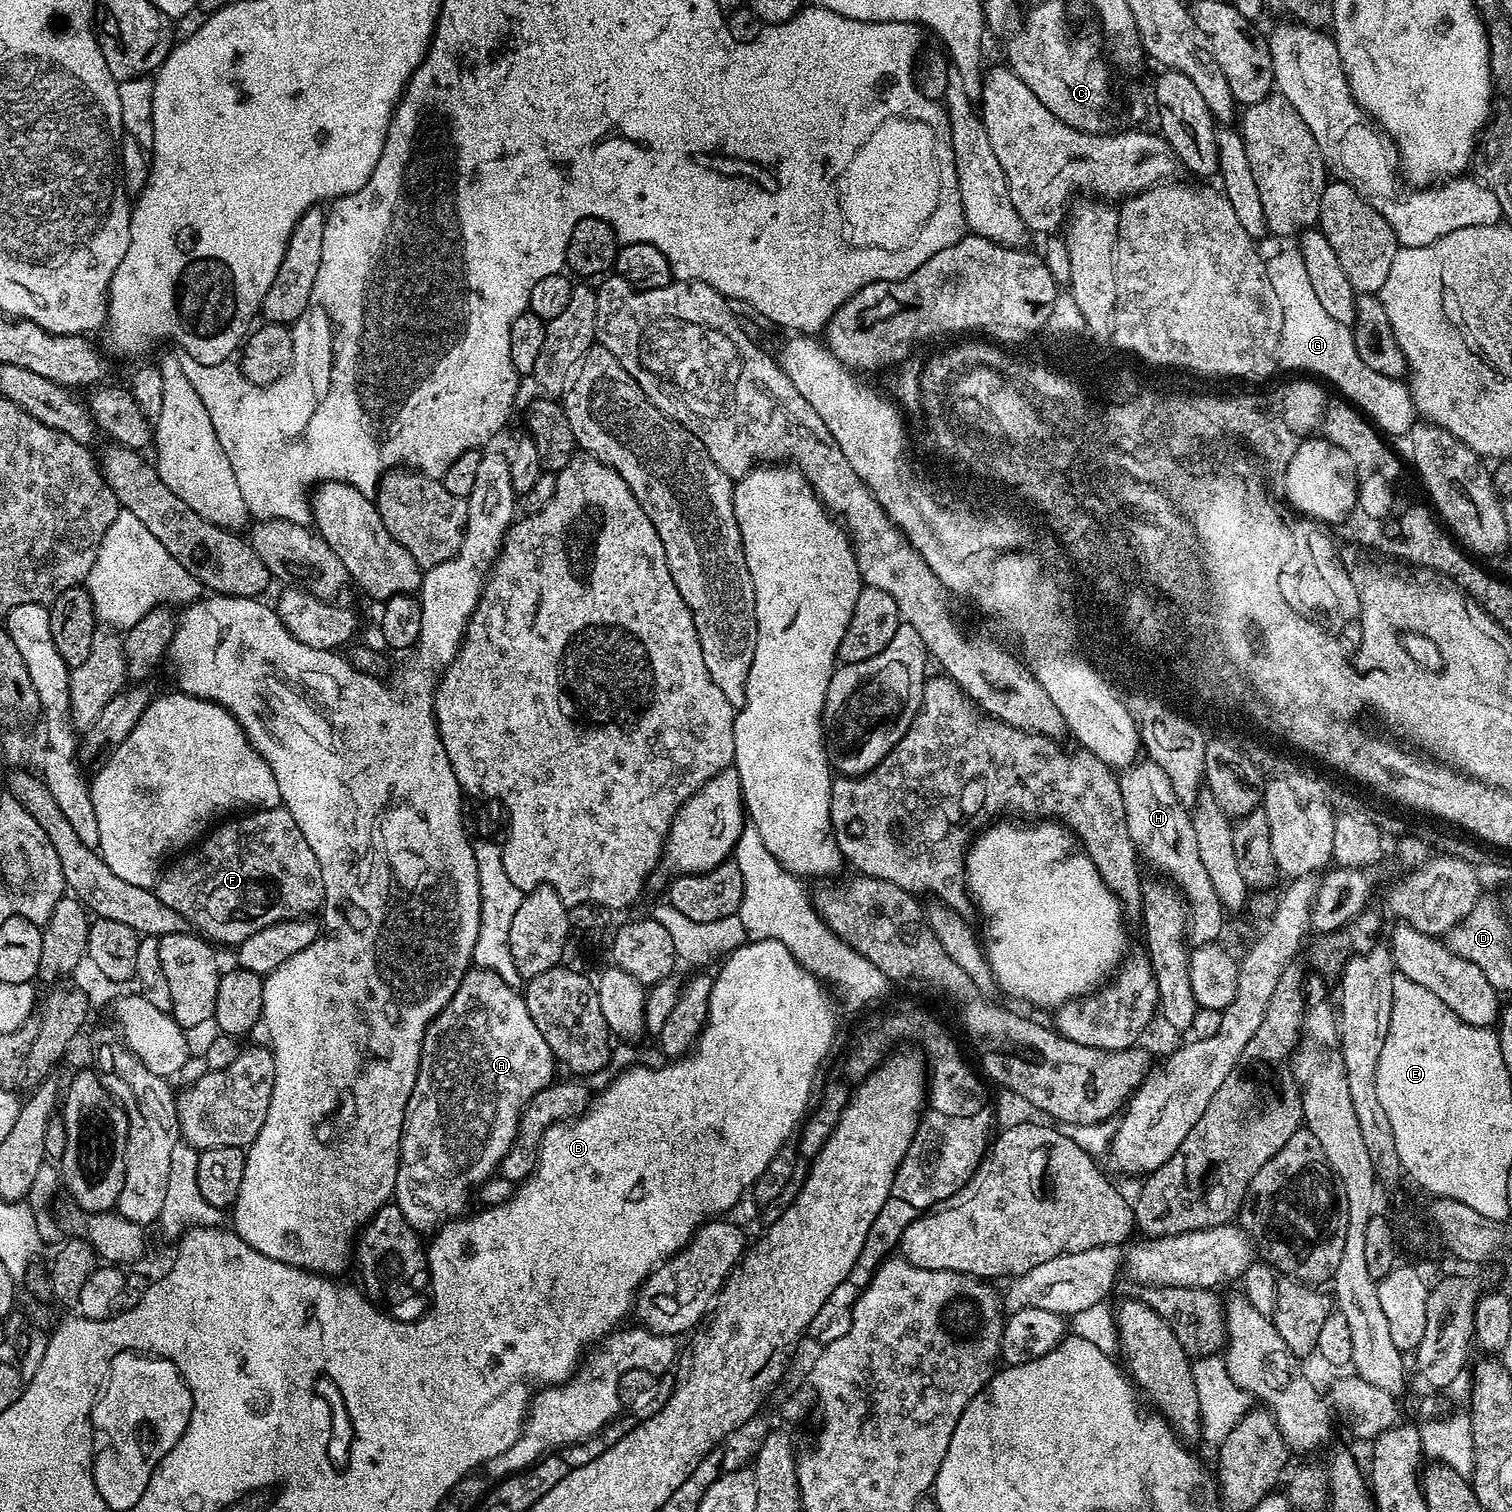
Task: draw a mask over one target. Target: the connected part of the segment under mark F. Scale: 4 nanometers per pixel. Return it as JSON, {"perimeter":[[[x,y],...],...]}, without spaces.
{"perimeter":[[[282,806],[252,810],[217,823],[195,847],[173,859],[161,871],[154,891],[159,900],[170,906],[170,910],[178,910],[178,914],[182,914],[182,918],[186,918],[199,935],[216,946],[239,946],[246,938],[250,938],[250,934],[274,922],[311,917],[312,911],[315,908],[317,911],[324,903],[322,870],[318,866],[318,858],[314,858],[314,850],[310,850],[306,838],[302,838],[298,822],[294,822],[294,818],[290,818]]]}

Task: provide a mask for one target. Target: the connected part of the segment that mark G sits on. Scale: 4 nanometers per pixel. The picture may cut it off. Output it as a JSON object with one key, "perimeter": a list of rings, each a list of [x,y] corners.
{"perimeter":[[[1299,247],[1284,248],[1272,257],[1269,255],[1266,274],[1278,298],[1278,306],[1282,306],[1282,334],[1277,352],[1279,367],[1324,376],[1350,404],[1368,416],[1381,433],[1400,438],[1409,434],[1418,418],[1409,387],[1401,379],[1380,375],[1366,366],[1358,355],[1351,327],[1334,321],[1318,302]]]}

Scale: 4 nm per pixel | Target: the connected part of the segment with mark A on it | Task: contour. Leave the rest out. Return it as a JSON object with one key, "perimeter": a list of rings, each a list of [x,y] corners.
{"perimeter":[[[475,966],[469,968],[467,974],[462,978],[458,990],[454,990],[454,998],[450,998],[448,1005],[430,1021],[428,1029],[424,1032],[418,1078],[414,1082],[414,1090],[410,1094],[410,1102],[406,1106],[406,1114],[402,1122],[400,1161],[398,1162],[396,1191],[394,1193],[394,1203],[398,1206],[398,1210],[402,1210],[406,1222],[410,1222],[410,1226],[415,1232],[421,1234],[435,1233],[441,1224],[465,1215],[467,1208],[464,1207],[468,1204],[468,1188],[474,1187],[475,1184],[483,1185],[488,1177],[491,1177],[499,1169],[504,1155],[511,1150],[515,1141],[516,1131],[519,1129],[520,1112],[524,1105],[530,1102],[534,1094],[538,1094],[544,1087],[553,1083],[552,1064],[554,1065],[554,1057],[550,1046],[546,1046],[546,1038],[542,1038],[538,1026],[534,1026],[534,1018],[530,1018],[530,1010],[526,1010],[523,995],[517,989],[515,992],[503,979],[507,980],[498,972],[488,972],[484,968]]]}

